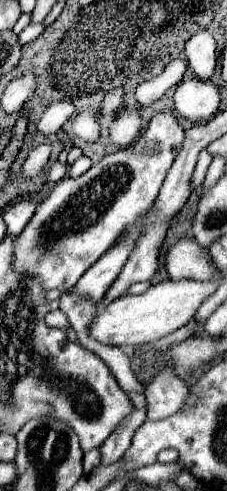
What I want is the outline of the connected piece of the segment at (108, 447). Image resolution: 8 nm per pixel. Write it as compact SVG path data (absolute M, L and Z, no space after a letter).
M135 409L129 419L125 419L113 435L101 445L101 465L111 465L123 457L123 453L129 449L133 433L143 425L145 421L145 409Z

